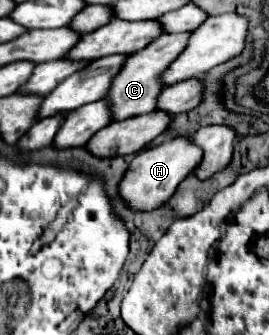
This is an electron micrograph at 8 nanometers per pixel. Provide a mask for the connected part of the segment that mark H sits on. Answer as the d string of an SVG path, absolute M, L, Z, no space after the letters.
M178 136L178 138L162 142L158 146L146 148L146 150L138 152L136 158L130 162L130 168L126 170L124 180L120 182L120 194L136 210L154 210L176 192L176 186L194 168L198 168L202 158L204 158L202 148L198 144L192 144L190 136Z

